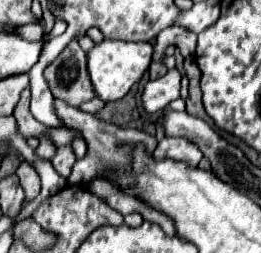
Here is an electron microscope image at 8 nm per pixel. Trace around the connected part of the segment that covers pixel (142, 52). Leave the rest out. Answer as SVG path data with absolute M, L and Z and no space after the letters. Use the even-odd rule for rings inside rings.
M104 39L92 51L88 51L88 75L90 75L90 83L94 87L96 97L100 97L106 103L122 99L132 89L132 85L138 83L142 79L142 75L148 71L150 61L152 61L152 45L150 43Z

